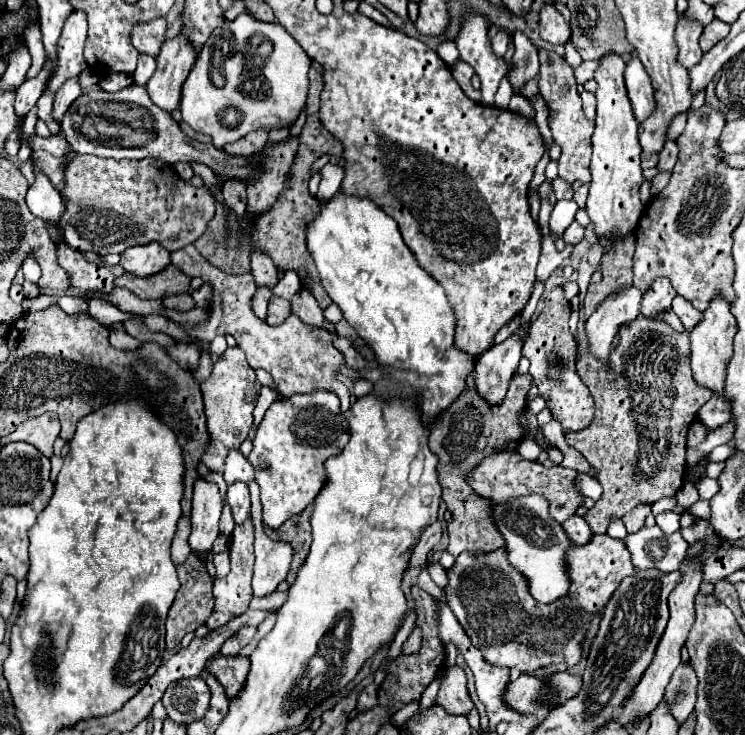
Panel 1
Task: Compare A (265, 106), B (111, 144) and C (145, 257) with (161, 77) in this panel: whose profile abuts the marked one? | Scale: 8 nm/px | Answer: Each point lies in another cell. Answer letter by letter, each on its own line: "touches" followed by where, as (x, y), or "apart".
A: touches (186, 78)
B: touches (155, 103)
C: apart

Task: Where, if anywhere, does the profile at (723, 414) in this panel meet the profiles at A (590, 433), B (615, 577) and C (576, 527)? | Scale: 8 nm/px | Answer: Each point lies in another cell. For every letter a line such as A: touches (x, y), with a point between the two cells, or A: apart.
A: touches (702, 406)
B: apart
C: apart

